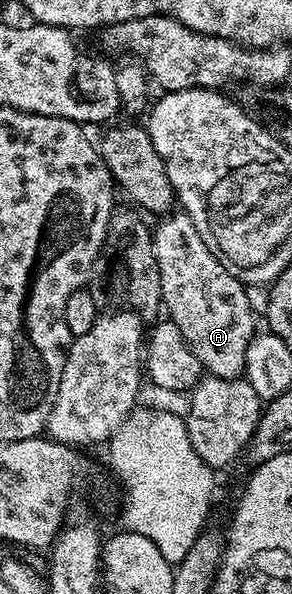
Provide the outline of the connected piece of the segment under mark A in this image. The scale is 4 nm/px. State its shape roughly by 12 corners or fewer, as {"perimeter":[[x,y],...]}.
{"perimeter":[[174,211],[152,229],[161,302],[210,376],[238,379],[246,285]]}

